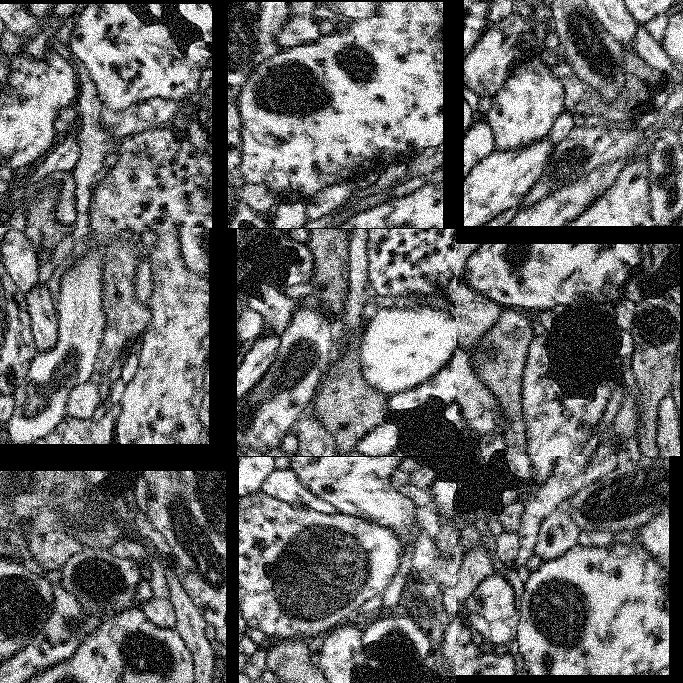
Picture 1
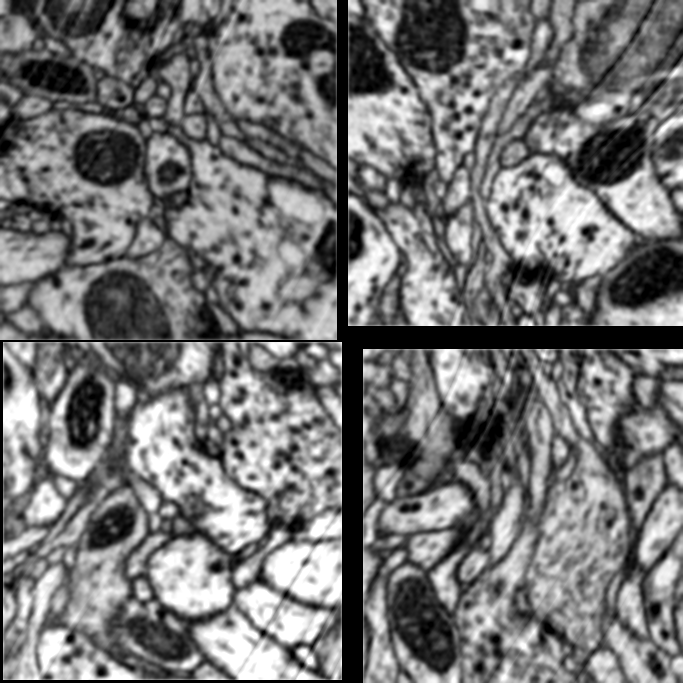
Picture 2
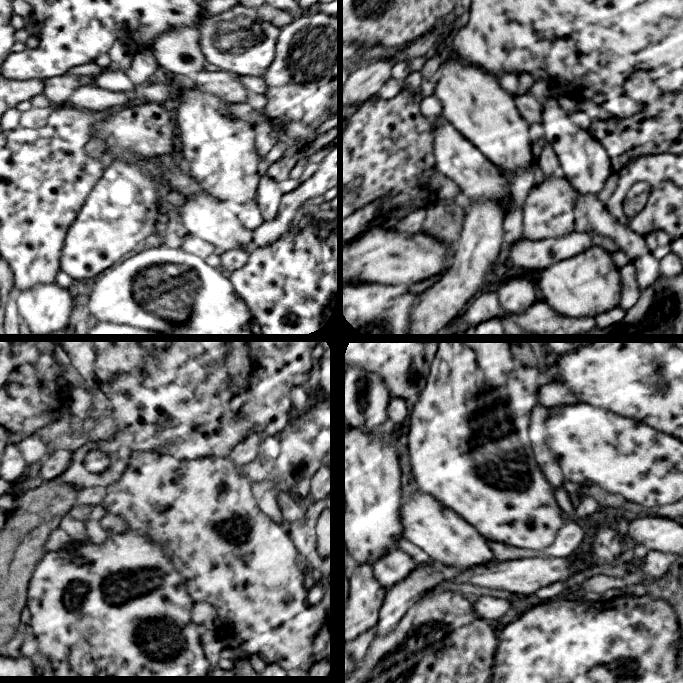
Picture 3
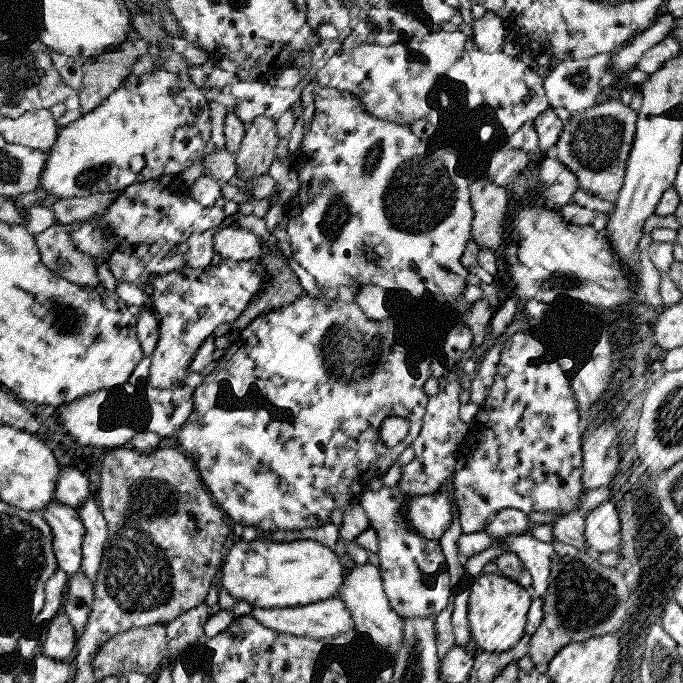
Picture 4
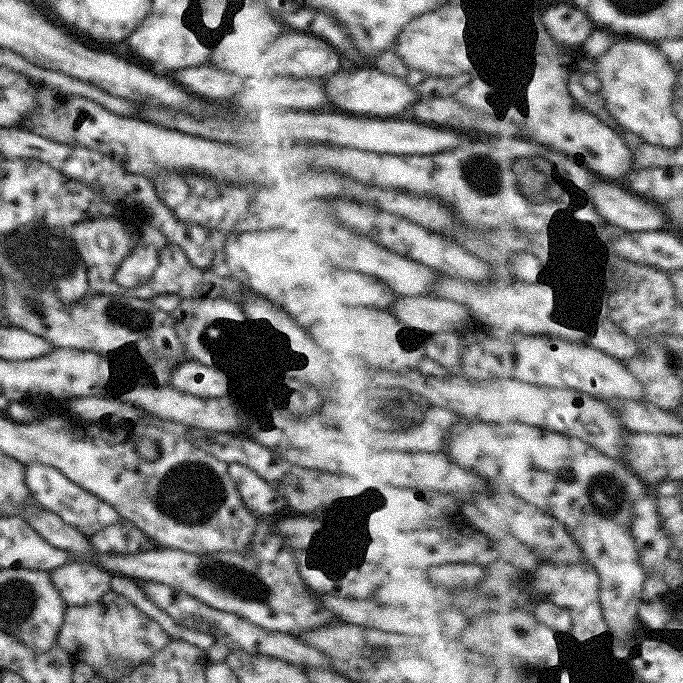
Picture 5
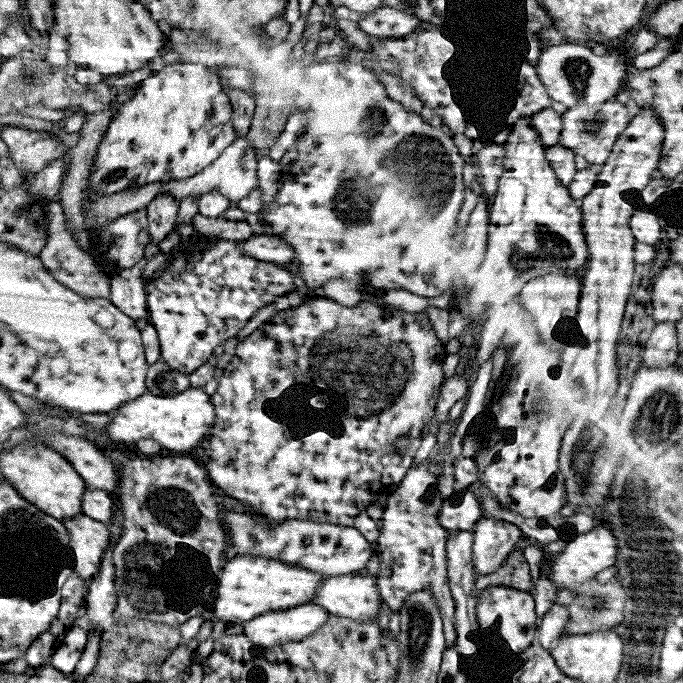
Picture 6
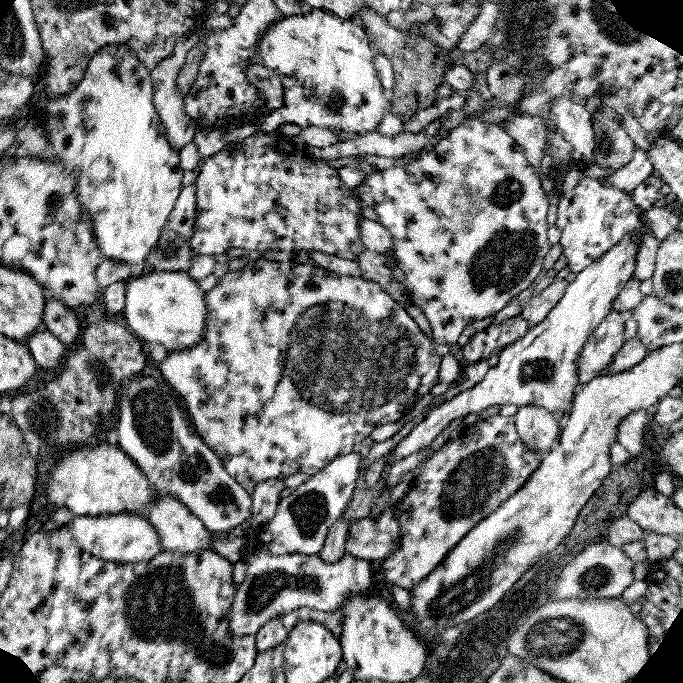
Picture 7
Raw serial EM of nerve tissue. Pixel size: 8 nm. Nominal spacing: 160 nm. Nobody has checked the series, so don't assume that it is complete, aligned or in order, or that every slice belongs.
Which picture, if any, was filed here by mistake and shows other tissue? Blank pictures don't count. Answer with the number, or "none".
5

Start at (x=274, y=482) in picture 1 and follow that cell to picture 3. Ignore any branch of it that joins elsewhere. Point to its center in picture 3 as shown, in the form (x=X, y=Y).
(x=225, y=85)

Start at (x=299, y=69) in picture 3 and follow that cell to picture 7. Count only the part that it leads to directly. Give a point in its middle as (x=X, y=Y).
(x=657, y=324)

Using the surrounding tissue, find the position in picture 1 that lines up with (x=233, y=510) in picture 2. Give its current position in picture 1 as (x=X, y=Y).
(x=491, y=59)

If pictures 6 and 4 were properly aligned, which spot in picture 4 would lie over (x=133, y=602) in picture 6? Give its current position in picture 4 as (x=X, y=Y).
(x=122, y=599)

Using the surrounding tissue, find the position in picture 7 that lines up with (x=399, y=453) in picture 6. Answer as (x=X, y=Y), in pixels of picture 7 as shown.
(x=330, y=449)

